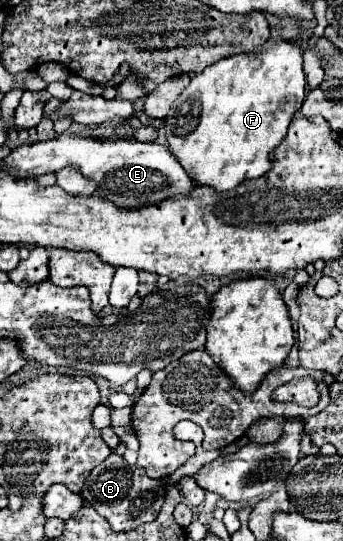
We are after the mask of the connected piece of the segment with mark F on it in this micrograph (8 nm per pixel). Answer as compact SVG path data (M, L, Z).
M270 37L260 51L252 55L232 55L198 73L182 95L174 101L168 117L168 145L190 177L216 191L230 191L244 179L254 179L270 169L270 153L284 139L290 119L300 111L306 93L306 75L302 69L302 49L282 37Z

